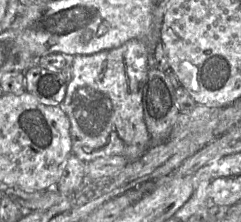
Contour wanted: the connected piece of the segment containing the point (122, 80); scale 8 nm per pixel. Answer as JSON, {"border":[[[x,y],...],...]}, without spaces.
{"border":[[[132,39],[123,45],[91,55],[70,57],[72,77],[67,83],[66,95],[61,104],[70,121],[72,153],[88,163],[99,157],[120,155],[134,161],[151,146],[142,105],[143,88],[147,81],[148,46],[145,40]]]}

